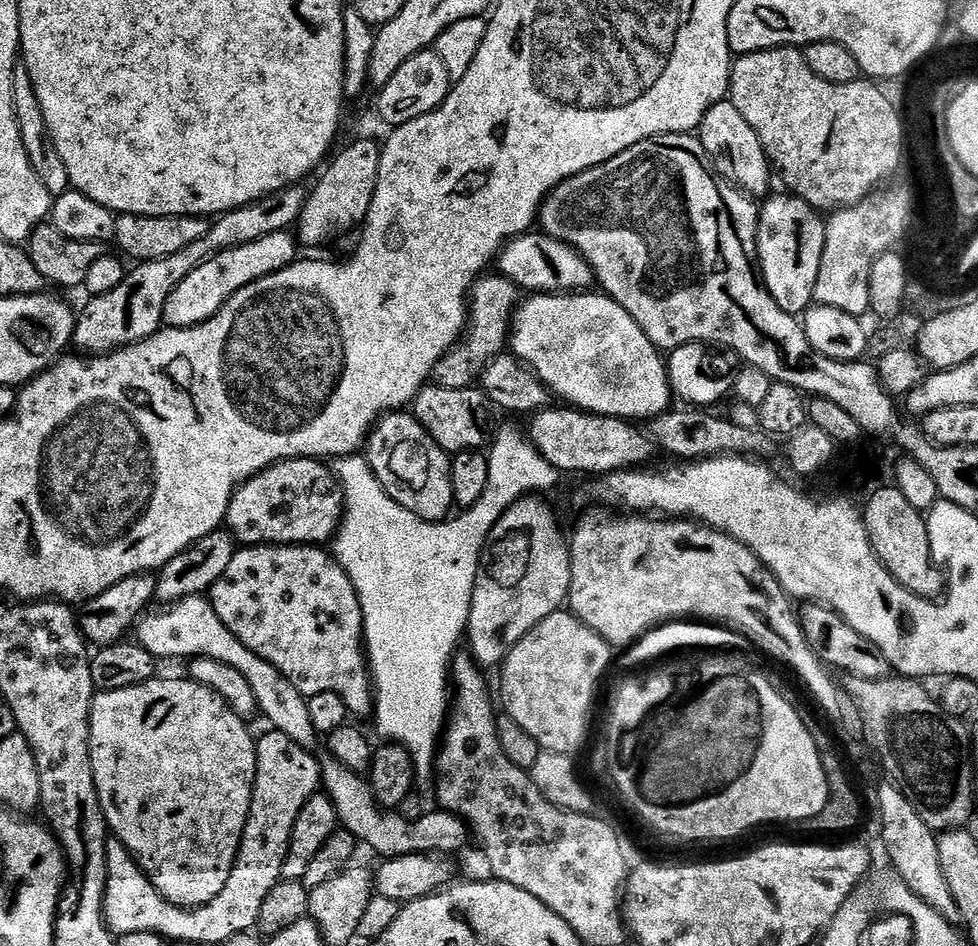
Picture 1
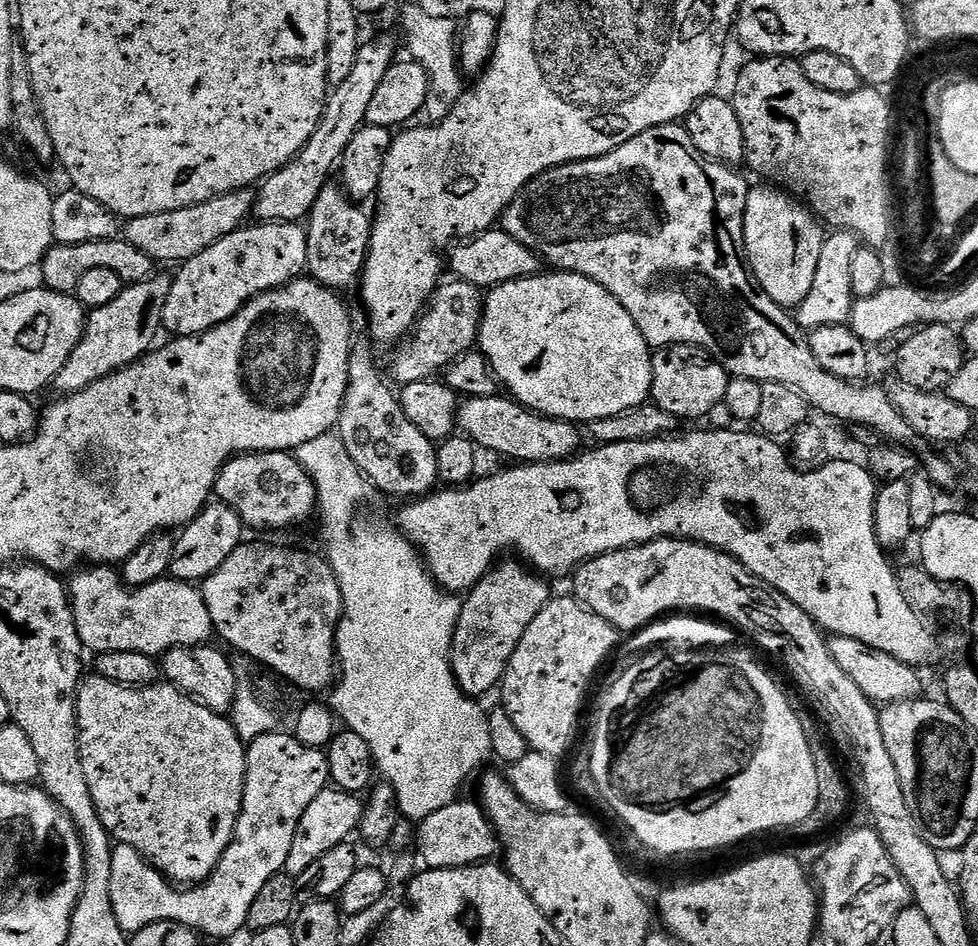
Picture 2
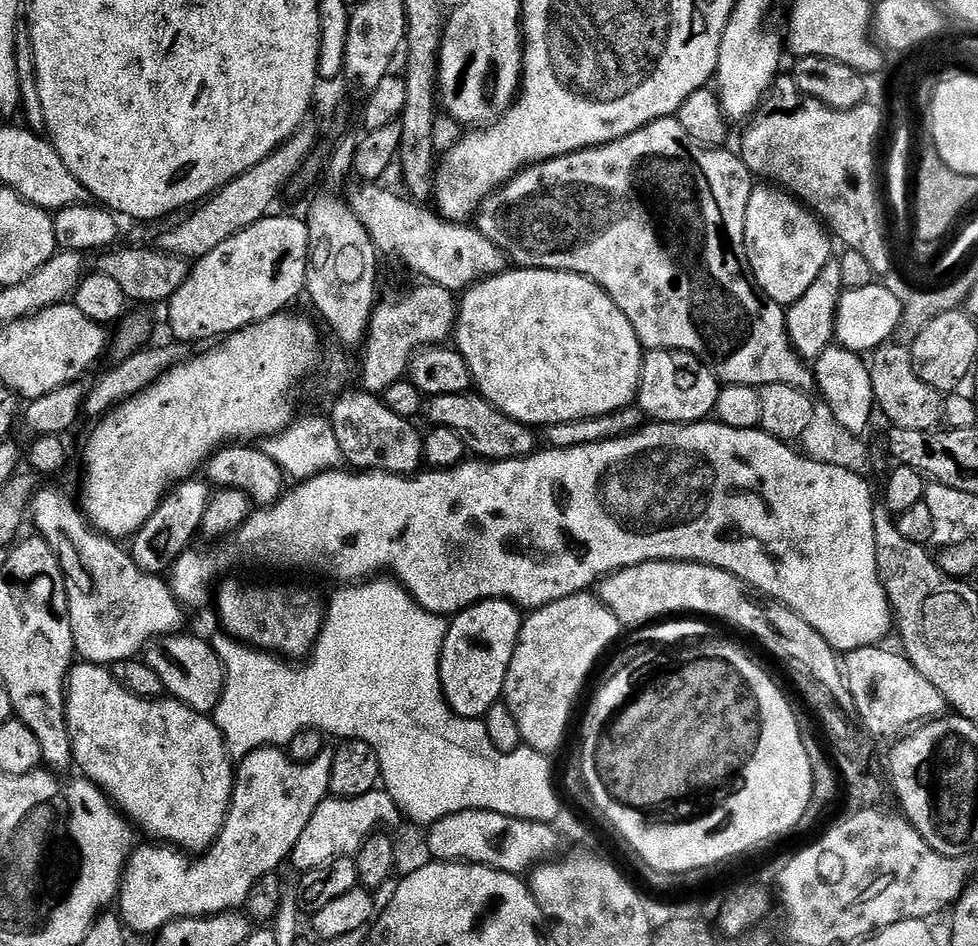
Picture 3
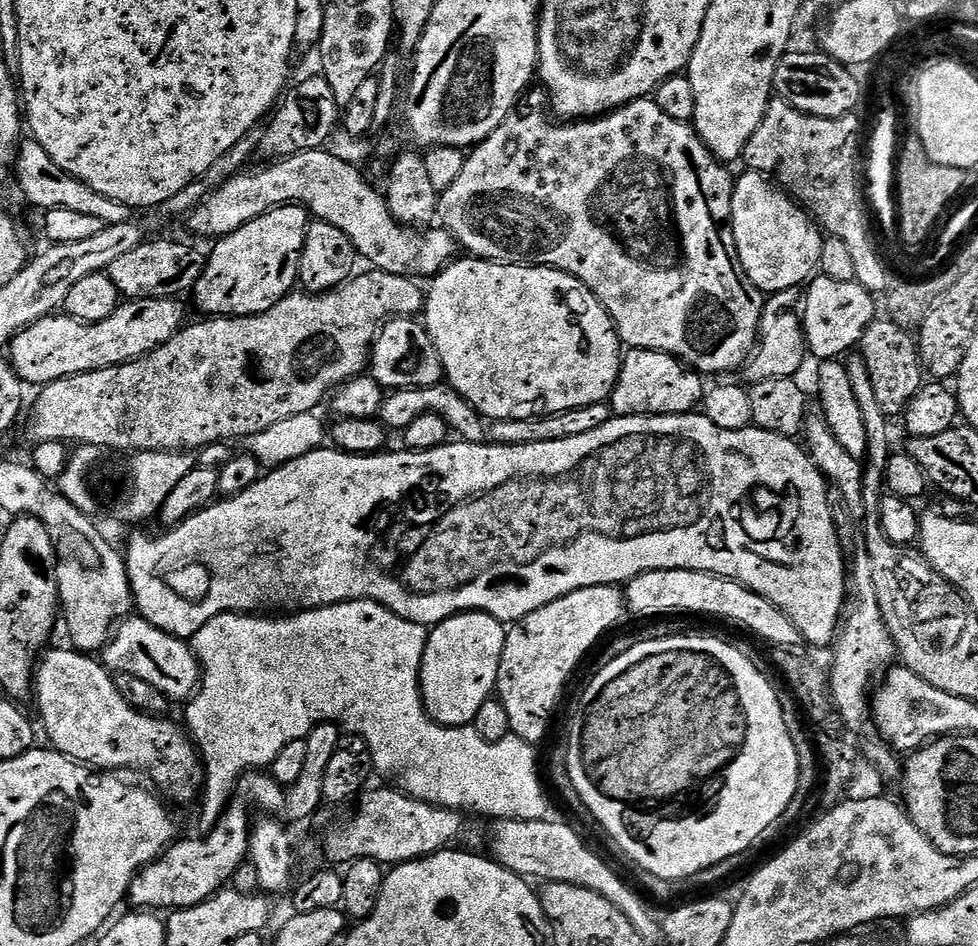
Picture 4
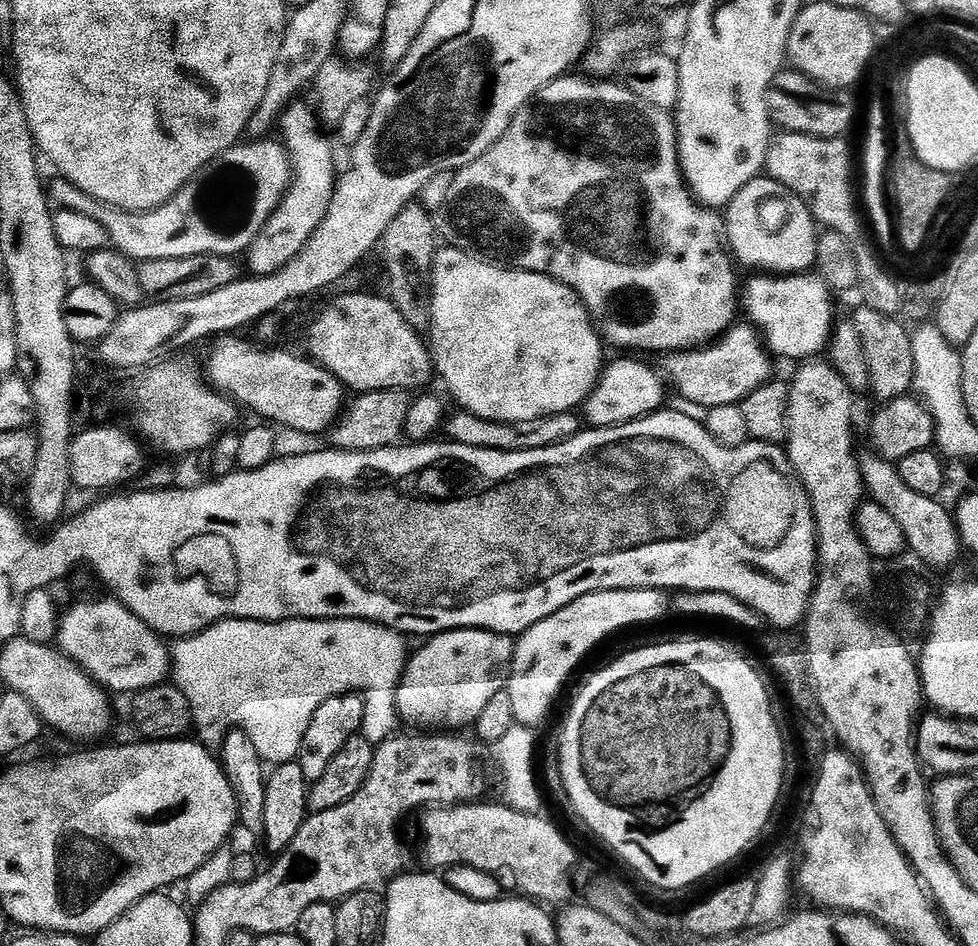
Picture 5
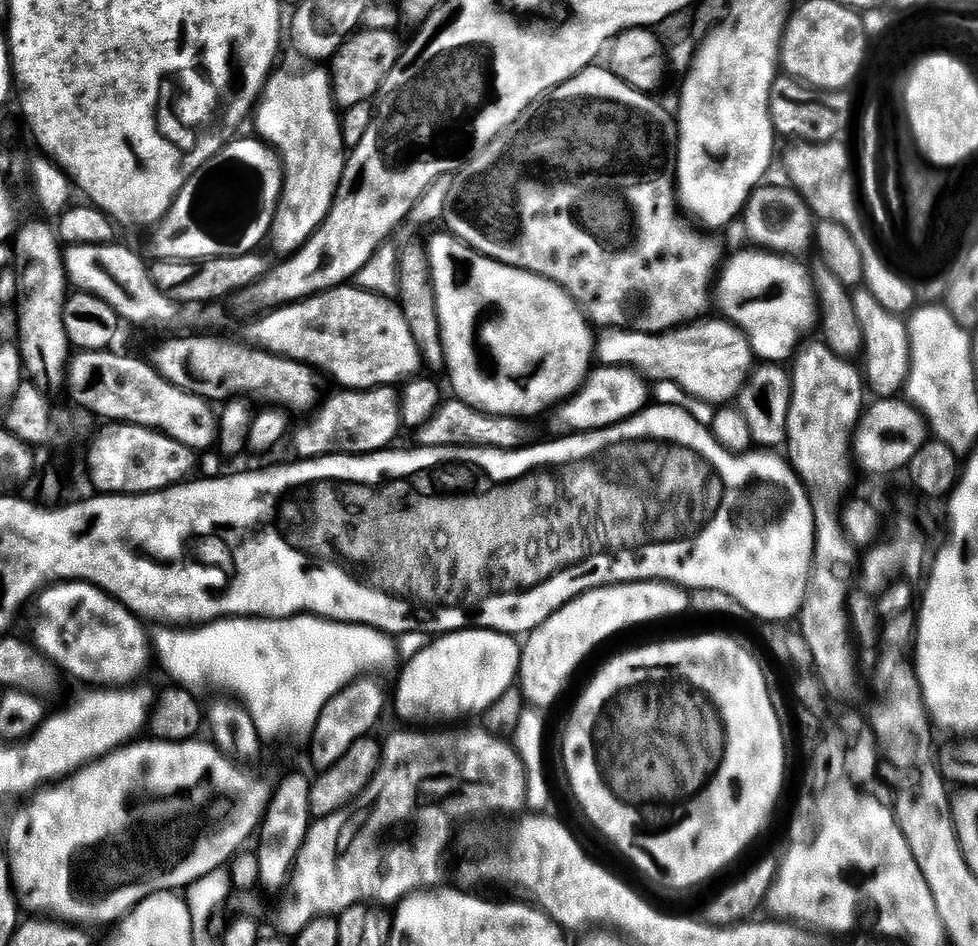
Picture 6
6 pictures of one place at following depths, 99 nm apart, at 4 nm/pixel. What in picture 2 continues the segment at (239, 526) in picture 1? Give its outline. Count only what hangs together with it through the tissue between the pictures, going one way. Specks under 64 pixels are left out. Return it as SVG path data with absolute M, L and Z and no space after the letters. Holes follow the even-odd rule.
M286 452L237 454L216 477L214 496L240 516L243 525L264 532L267 528L292 528L308 520L318 508L316 487L295 455Z

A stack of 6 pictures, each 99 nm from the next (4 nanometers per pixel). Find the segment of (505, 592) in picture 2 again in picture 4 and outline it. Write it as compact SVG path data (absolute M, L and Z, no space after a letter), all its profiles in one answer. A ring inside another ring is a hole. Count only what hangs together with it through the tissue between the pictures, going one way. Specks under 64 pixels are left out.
M459 612L429 631L420 667L420 694L432 719L446 728L473 723L483 704L497 691L508 633L505 621L485 612Z

